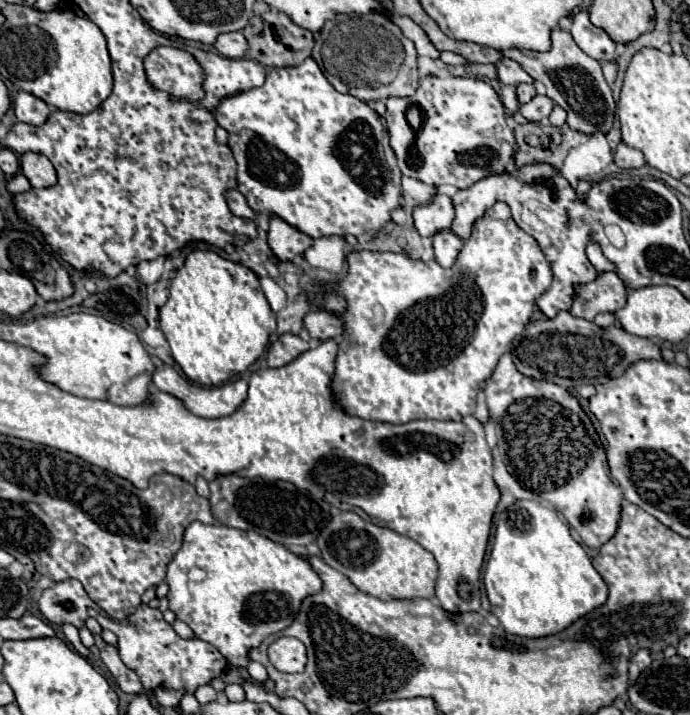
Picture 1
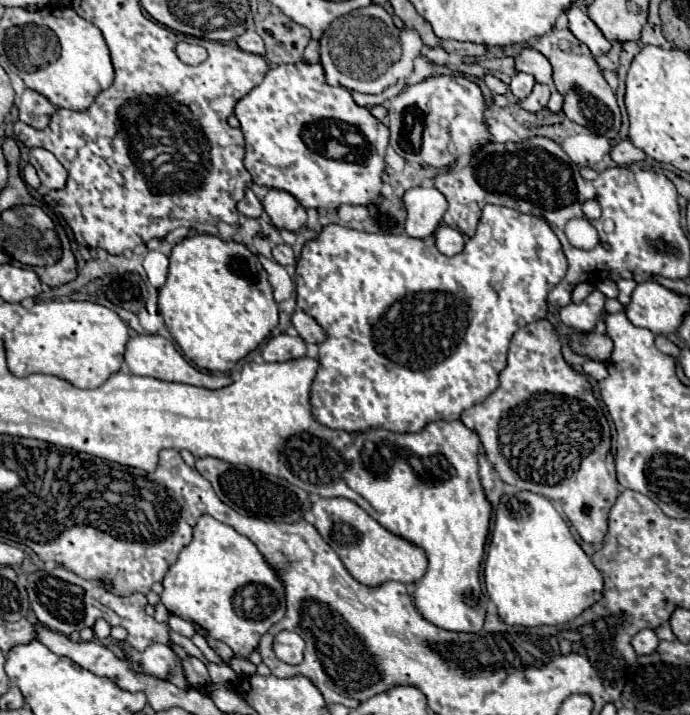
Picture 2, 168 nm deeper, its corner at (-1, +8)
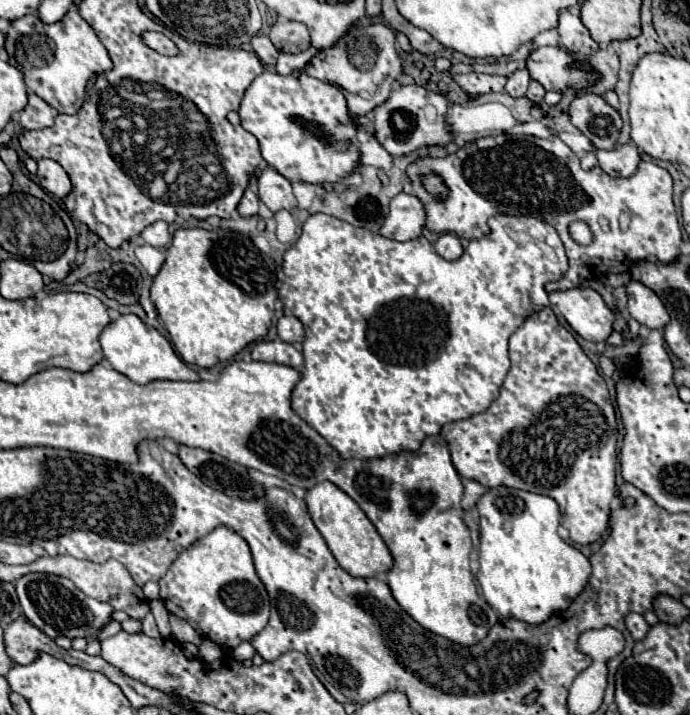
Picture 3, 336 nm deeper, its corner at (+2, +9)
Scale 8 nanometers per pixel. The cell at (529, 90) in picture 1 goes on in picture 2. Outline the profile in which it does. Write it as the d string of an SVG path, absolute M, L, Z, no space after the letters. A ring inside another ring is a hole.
M518 72L516 76L512 76L512 82L510 82L510 90L516 98L526 98L530 92L532 92L532 86L534 86L534 78L530 74L524 74L524 72Z

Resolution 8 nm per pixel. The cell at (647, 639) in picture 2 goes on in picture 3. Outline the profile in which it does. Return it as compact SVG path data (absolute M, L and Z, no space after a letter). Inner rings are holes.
M629 613L629 615L625 617L625 623L627 623L627 629L631 631L631 635L633 635L635 641L643 641L643 639L645 639L645 635L647 635L647 631L649 631L649 625L647 625L647 621L643 619L643 615L639 615L639 613Z

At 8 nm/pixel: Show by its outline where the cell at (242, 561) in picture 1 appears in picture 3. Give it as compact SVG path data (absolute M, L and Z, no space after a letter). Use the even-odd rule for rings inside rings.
M219 525L185 549L159 581L161 601L169 613L179 615L197 633L223 649L251 641L269 621L271 599L261 583L247 541L233 529Z

